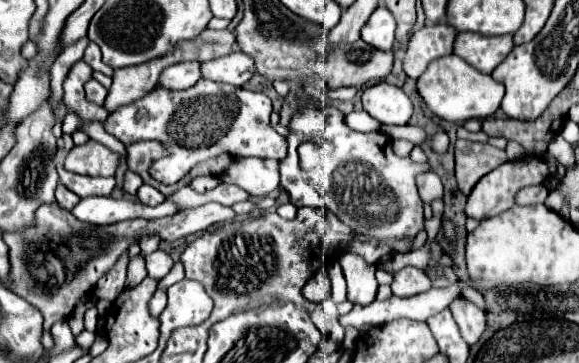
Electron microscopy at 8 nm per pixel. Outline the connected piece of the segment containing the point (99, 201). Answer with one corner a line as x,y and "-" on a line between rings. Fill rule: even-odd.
85,197
71,211
79,221
91,225
111,225
125,219
159,219
177,213
171,201
163,201
157,207
147,207
135,199
115,199
115,197

